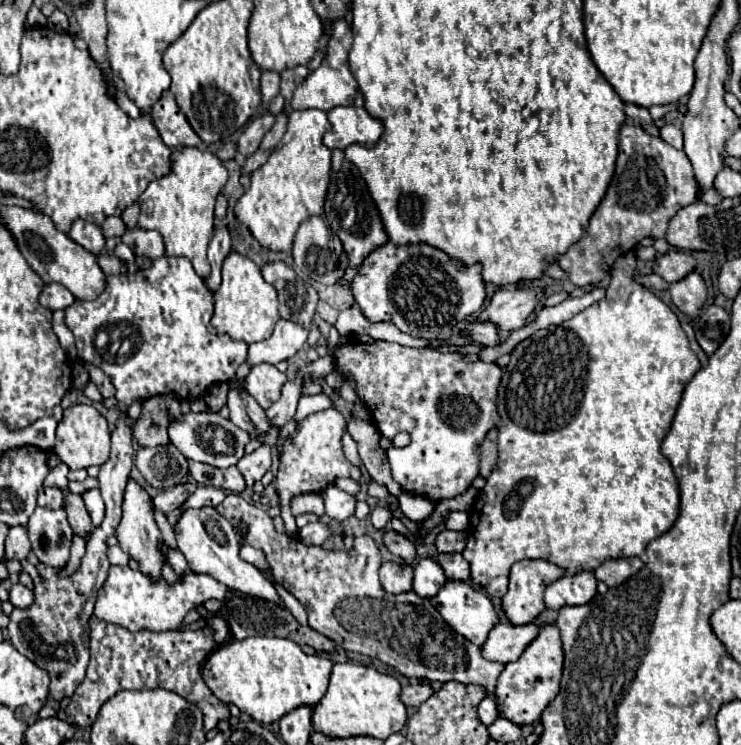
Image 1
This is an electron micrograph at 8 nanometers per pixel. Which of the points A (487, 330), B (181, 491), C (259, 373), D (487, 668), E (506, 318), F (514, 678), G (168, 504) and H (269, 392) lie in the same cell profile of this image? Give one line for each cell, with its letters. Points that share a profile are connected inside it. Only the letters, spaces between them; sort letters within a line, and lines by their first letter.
A
B G
C H
D
E
F

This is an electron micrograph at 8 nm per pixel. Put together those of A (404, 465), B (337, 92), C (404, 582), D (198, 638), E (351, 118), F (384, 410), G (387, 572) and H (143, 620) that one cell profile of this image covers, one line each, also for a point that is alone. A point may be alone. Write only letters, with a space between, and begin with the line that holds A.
A F
B
C G
D
E
H

